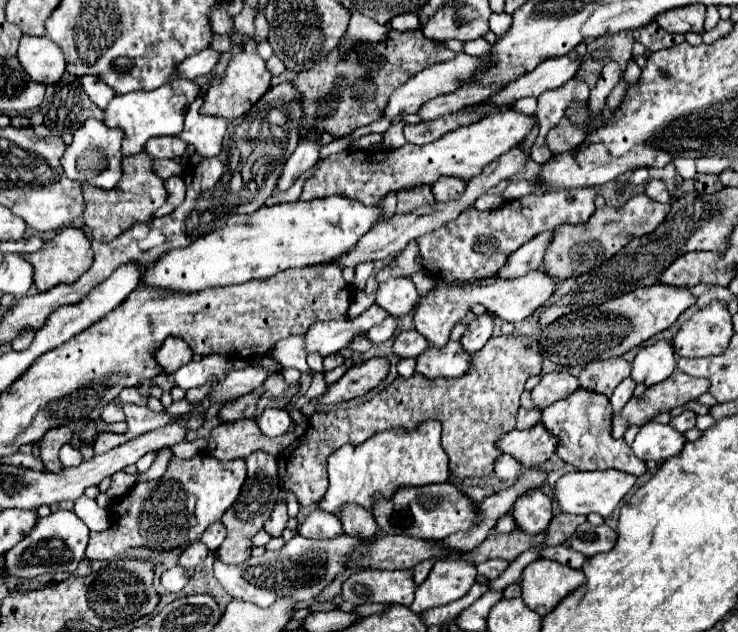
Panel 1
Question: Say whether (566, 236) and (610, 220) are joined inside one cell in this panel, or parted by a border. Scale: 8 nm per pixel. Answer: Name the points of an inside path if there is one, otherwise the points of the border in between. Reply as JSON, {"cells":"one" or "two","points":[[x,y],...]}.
{"cells":"one","points":[[588,233]]}

